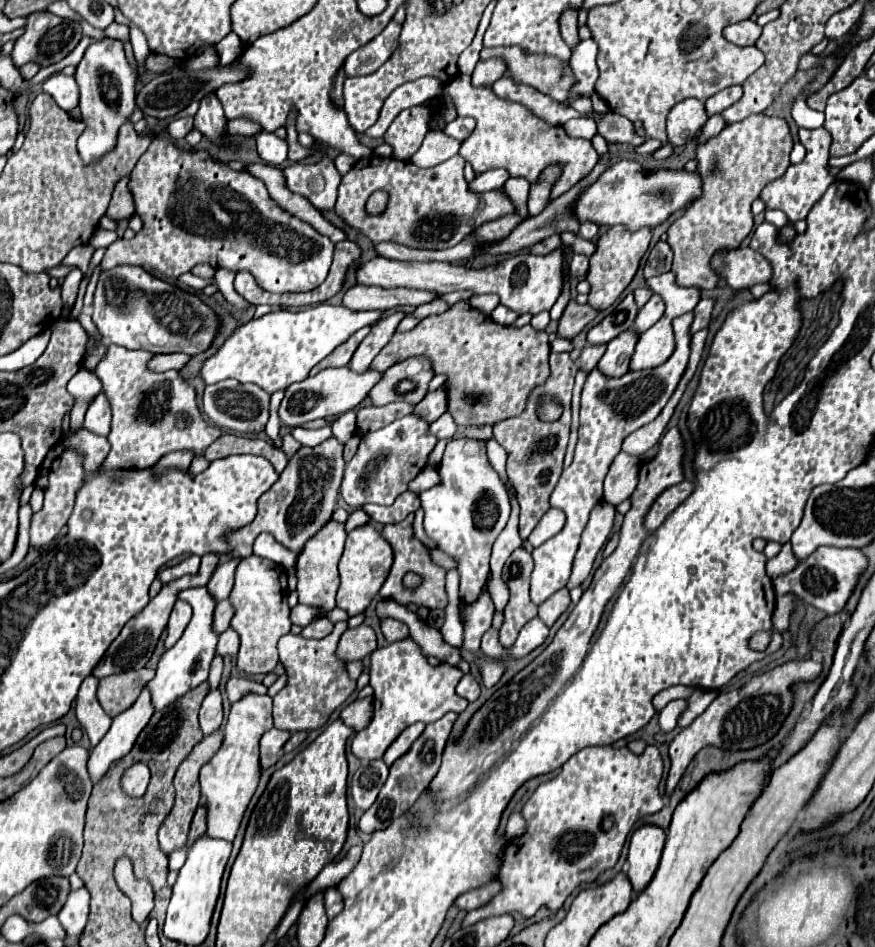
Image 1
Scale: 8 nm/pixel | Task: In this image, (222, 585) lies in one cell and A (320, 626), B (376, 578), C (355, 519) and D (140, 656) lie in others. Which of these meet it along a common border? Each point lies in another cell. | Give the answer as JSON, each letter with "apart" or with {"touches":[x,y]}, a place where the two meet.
{"A":"apart","B":"apart","C":"apart","D":{"touches":[212,572]}}

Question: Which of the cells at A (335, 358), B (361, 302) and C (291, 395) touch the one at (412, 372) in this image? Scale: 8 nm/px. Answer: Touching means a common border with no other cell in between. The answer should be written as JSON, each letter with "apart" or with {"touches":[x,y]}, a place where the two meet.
{"A":"apart","B":"apart","C":{"touches":[374,384]}}

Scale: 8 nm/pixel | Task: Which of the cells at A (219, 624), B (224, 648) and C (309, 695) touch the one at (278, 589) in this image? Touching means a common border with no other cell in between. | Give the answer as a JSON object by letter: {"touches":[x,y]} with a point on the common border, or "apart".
{"A":{"touches":[232,611]},"B":{"touches":[239,640]},"C":{"touches":[277,643]}}

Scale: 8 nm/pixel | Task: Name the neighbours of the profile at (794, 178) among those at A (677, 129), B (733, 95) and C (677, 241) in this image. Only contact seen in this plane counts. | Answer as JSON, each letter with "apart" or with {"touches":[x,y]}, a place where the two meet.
{"A":"apart","B":"apart","C":{"touches":[773,180]}}

